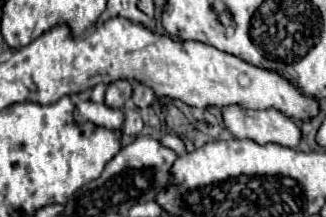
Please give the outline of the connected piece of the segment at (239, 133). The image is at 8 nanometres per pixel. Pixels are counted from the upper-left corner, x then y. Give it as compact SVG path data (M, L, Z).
M230 105L222 109L224 123L228 131L236 139L252 139L260 145L278 143L290 149L298 149L302 131L300 127L286 115L276 109L242 109L238 105Z

